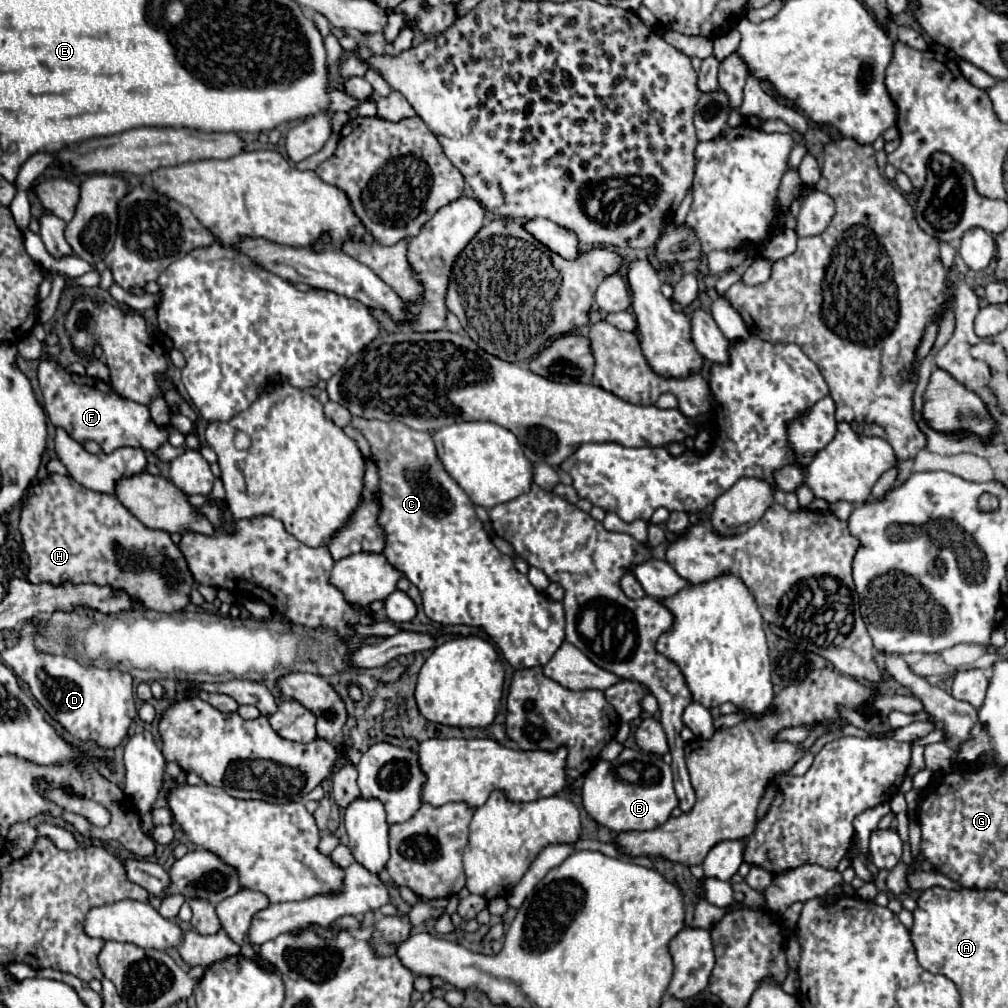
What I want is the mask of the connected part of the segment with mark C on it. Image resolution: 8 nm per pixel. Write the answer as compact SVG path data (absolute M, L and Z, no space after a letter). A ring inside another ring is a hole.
M352 418L352 426L358 428L366 440L370 442L370 448L372 448L372 458L378 466L378 472L380 472L380 526L386 530L386 548L384 548L384 556L386 560L396 568L400 570L422 594L422 606L424 606L424 612L430 620L438 622L438 624L444 624L444 626L454 626L454 624L466 624L466 626L476 626L480 628L496 646L498 650L502 652L502 656L510 662L510 666L514 670L522 670L522 668L532 668L532 666L544 666L552 656L554 652L560 648L560 644L564 642L564 626L566 626L566 620L564 620L564 608L562 608L562 602L556 602L552 598L548 598L548 594L536 590L528 576L526 574L520 574L514 566L514 560L502 552L496 550L496 546L490 542L488 534L484 532L482 528L482 522L478 520L476 516L476 510L474 510L474 504L472 500L466 496L466 492L444 472L438 456L436 456L436 448L434 448L434 442L432 442L432 436L430 432L418 432L418 430L412 430L408 426L404 426L402 422L382 422L382 420L364 420L364 418Z

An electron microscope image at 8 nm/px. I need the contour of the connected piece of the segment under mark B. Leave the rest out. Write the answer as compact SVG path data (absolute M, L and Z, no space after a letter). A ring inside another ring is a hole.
M624 748L614 762L600 760L584 778L582 786L582 804L586 812L602 826L614 832L632 832L632 830L654 830L662 826L674 808L680 806L680 800L674 792L674 780L670 766L658 754L646 754L640 750ZM620 764L630 764L640 772L638 782L626 782L618 776L616 768Z

